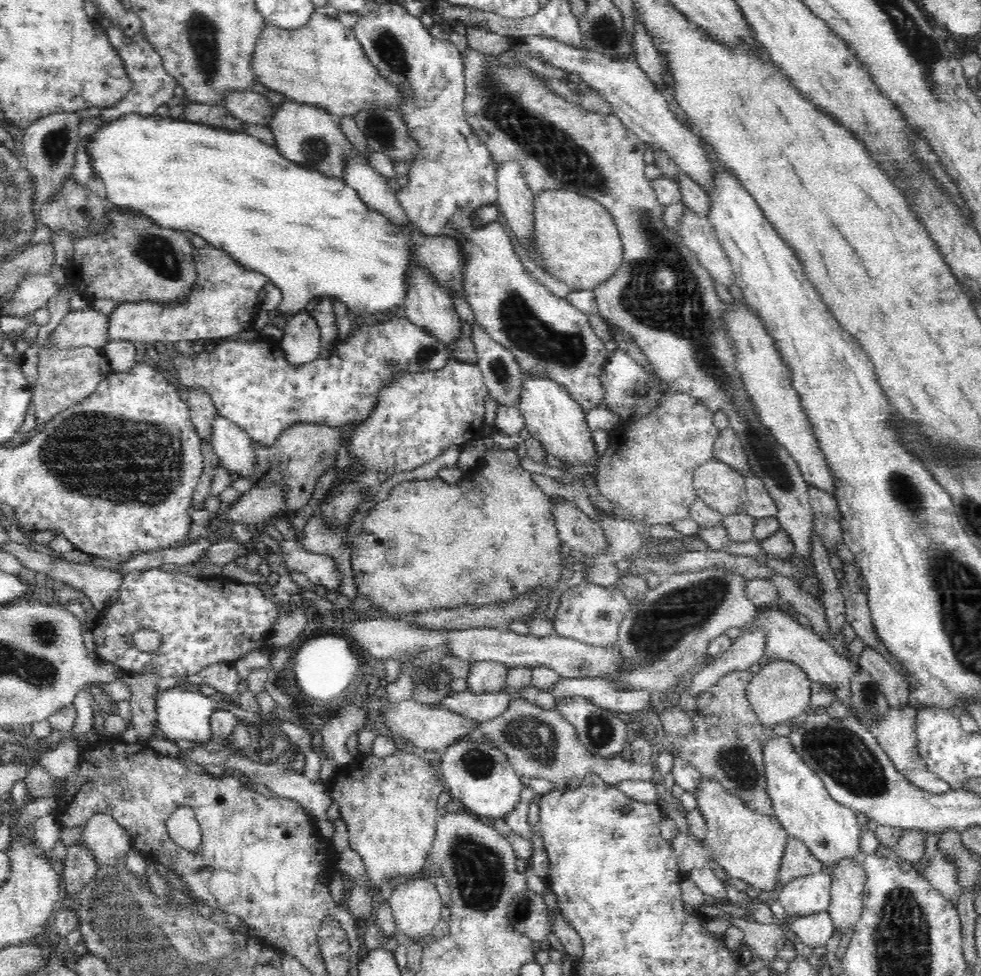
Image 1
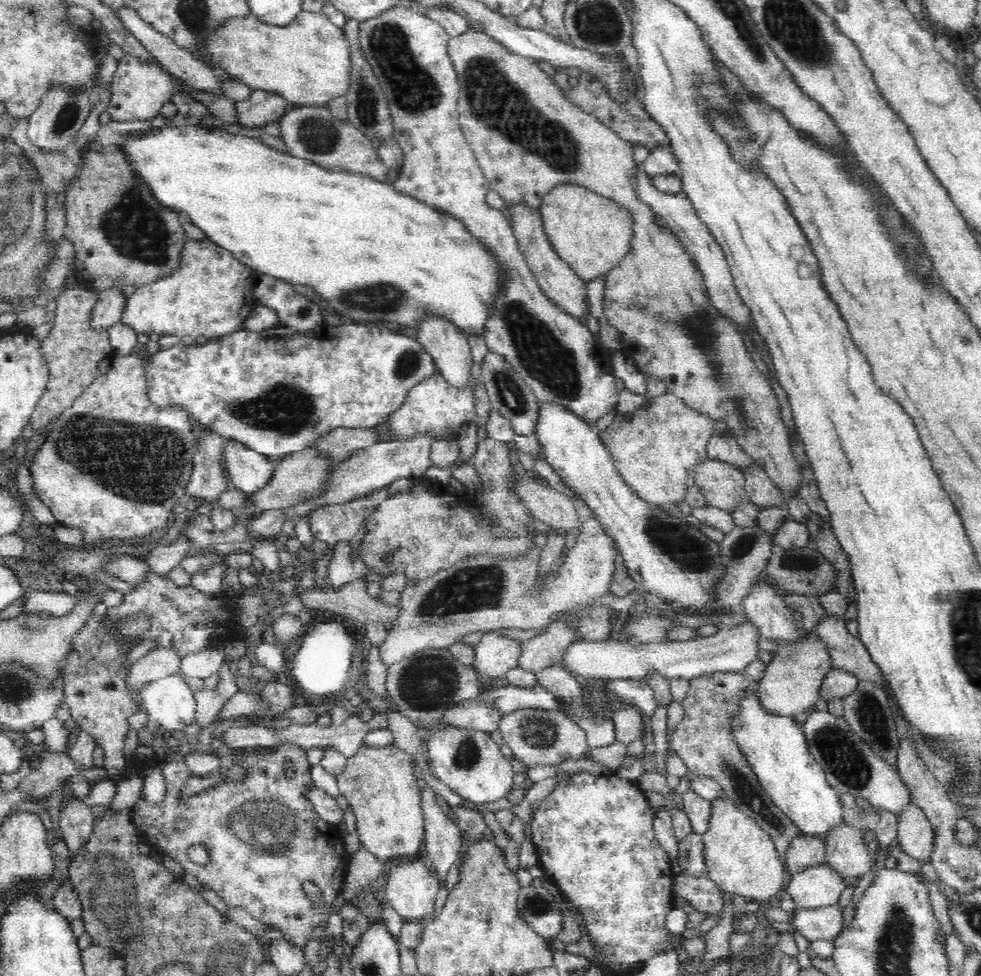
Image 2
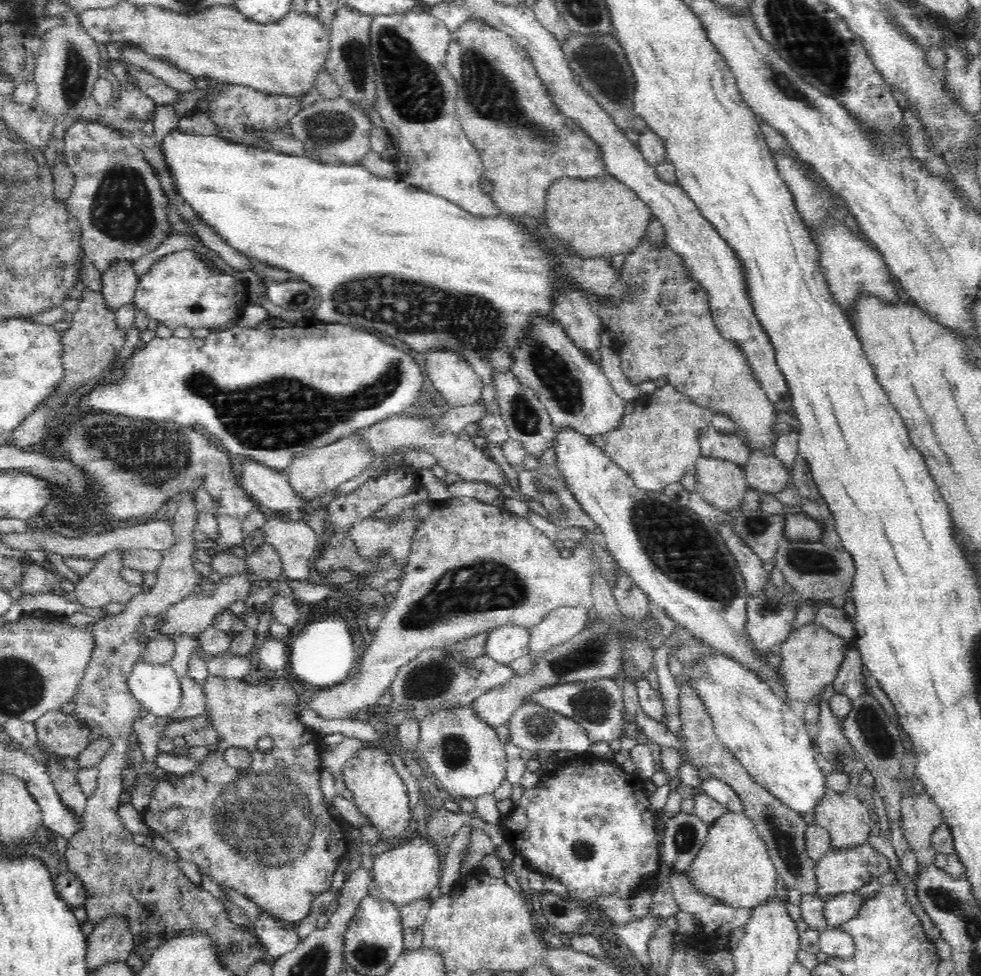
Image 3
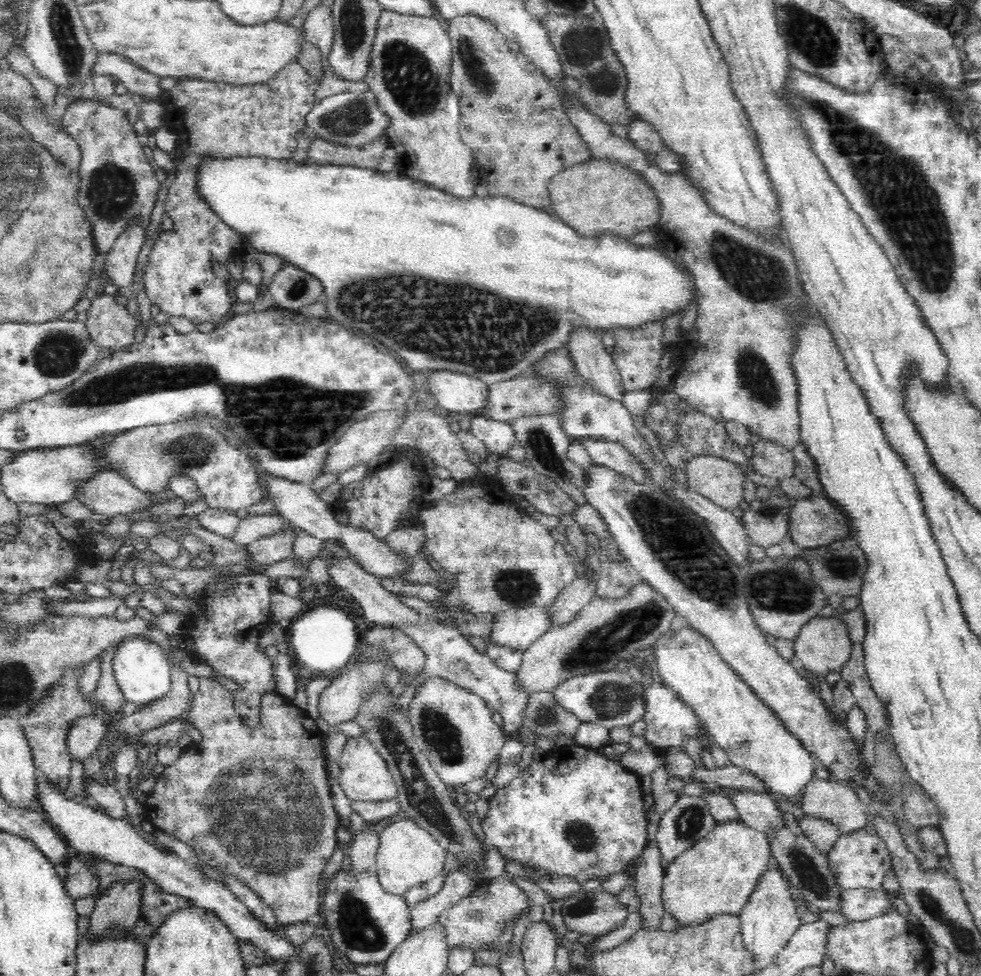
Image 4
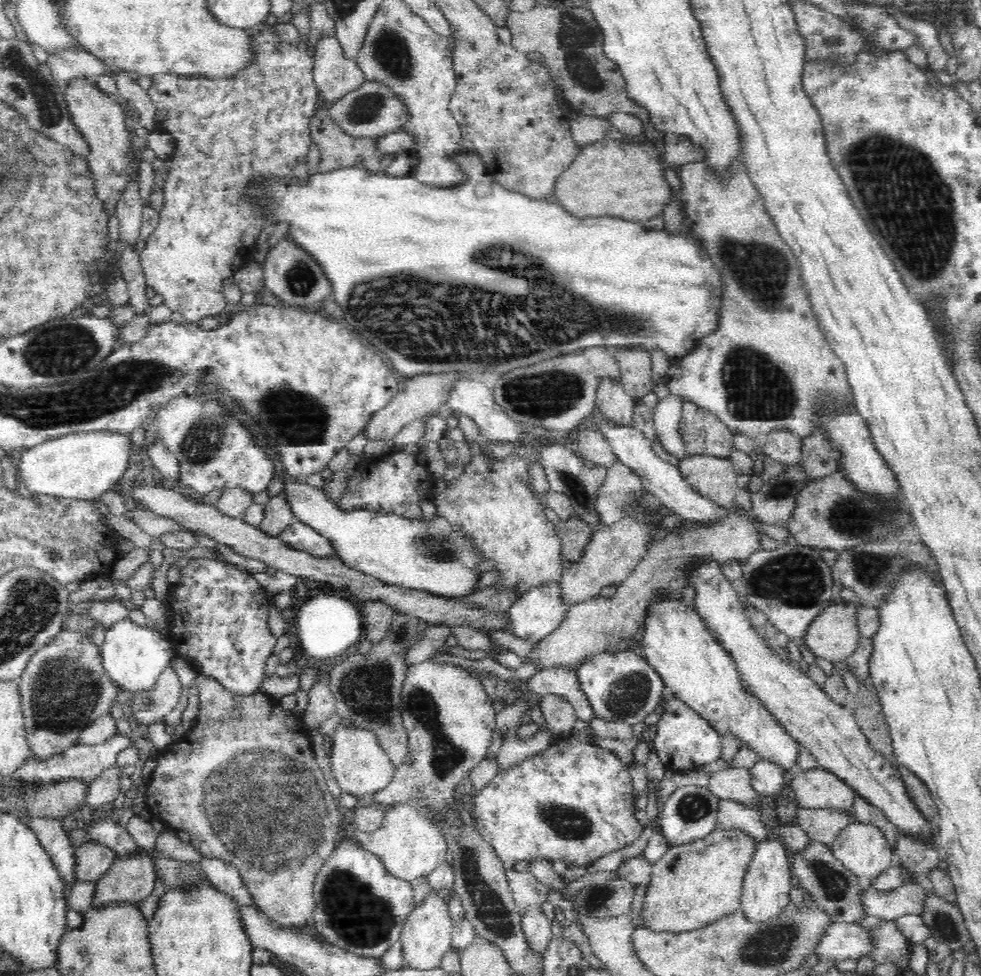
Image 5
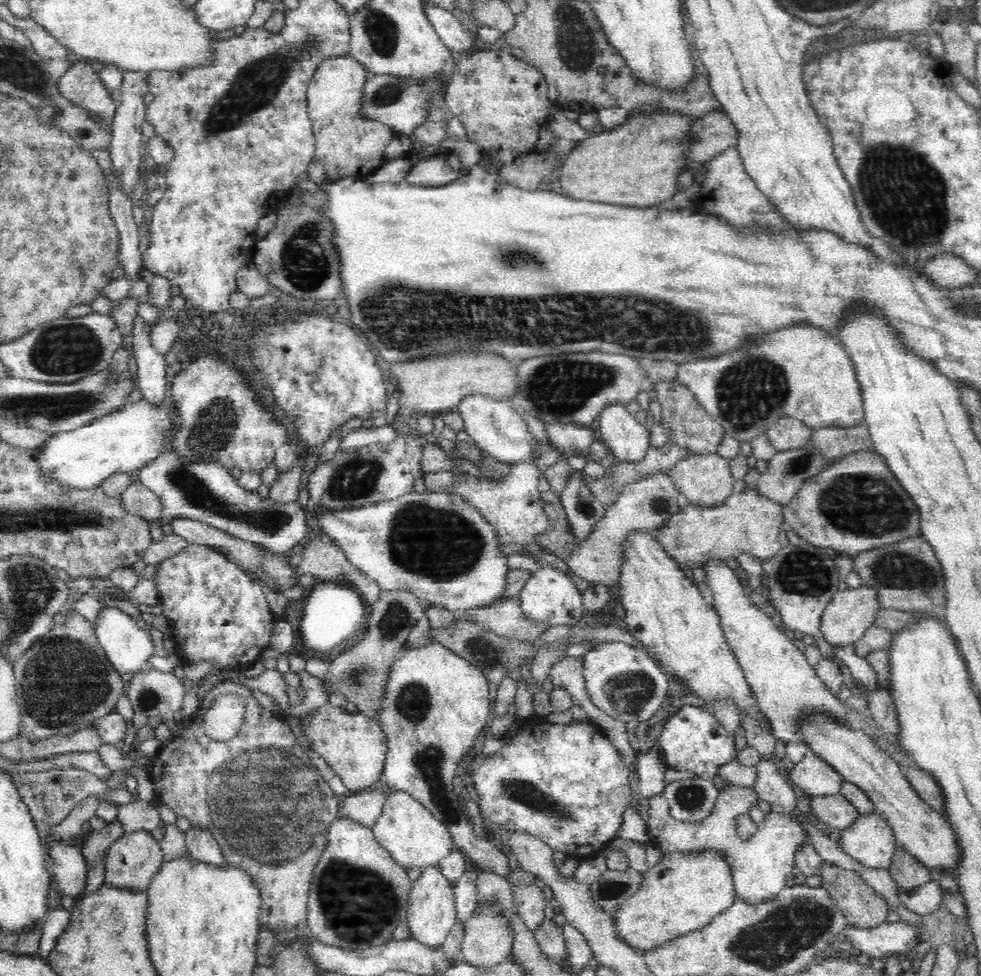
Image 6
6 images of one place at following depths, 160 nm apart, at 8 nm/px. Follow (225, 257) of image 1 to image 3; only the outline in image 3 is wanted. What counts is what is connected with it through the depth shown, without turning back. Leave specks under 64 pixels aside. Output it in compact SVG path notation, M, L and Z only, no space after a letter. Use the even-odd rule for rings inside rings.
M182 250L164 255L140 277L132 306L172 330L182 327L222 329L236 322L241 313L243 292L242 282L234 274L220 272L195 250Z

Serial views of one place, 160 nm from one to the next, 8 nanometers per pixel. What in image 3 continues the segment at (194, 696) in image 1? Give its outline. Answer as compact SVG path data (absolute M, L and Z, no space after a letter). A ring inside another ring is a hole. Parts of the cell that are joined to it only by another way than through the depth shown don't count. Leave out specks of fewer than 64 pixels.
M138 659L127 680L131 693L149 714L170 717L182 706L180 678L171 665L152 665Z

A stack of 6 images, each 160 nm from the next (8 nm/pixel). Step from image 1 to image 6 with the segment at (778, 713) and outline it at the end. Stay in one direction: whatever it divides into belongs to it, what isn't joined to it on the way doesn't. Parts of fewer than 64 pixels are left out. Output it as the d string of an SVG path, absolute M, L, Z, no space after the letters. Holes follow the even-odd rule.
M860 585L859 588L853 590L842 587L824 610L821 620L822 638L834 650L840 650L844 646L854 647L873 626L874 617L880 610L881 604L877 598L877 591L872 587Z

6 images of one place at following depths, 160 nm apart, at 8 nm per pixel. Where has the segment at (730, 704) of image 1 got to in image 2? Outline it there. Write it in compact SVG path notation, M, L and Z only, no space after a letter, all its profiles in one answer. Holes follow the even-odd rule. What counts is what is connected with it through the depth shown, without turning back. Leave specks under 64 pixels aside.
M740 670L738 672L713 672L689 680L689 690L683 702L686 716L673 729L670 737L671 750L684 761L690 773L713 778L726 798L753 818L774 841L782 861L794 838L800 834L798 827L780 811L771 796L764 790L757 774L737 745L733 720L742 712L742 702L752 681Z

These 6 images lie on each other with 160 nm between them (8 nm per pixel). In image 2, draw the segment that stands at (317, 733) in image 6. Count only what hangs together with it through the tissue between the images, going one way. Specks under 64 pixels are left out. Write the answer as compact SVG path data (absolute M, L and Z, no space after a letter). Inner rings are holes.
M396 745L384 748L362 747L352 758L347 759L346 768L337 778L340 794L349 802L356 819L356 828L361 844L372 852L379 862L386 864L391 861L406 863L414 858L425 841L424 813L421 792L423 786L415 774L416 766L413 759Z

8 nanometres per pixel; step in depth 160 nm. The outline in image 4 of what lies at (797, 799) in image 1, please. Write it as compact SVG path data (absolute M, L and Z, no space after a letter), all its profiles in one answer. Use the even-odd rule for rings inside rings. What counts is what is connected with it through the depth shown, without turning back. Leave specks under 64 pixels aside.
M690 627L680 630L673 637L666 635L654 645L656 647L657 678L666 687L671 688L685 705L700 717L709 730L709 738L726 752L730 762L742 770L762 780L770 794L780 794L786 798L801 795L809 782L814 779L814 755L805 749L802 741L790 732L782 719L758 698L754 689L742 680L742 677L730 668L730 665L715 650L715 647Z

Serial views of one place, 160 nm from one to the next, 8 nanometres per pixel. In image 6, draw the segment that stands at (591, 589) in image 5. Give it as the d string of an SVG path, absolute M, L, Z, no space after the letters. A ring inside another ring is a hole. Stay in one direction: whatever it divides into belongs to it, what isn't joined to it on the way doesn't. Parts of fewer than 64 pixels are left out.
M656 473L629 484L622 489L620 496L605 511L586 540L578 543L574 552L564 559L569 573L586 581L589 585L604 584L618 587L620 567L623 565L623 544L630 538L632 531L652 533L662 527L674 514L680 511L679 490L673 479L666 473Z

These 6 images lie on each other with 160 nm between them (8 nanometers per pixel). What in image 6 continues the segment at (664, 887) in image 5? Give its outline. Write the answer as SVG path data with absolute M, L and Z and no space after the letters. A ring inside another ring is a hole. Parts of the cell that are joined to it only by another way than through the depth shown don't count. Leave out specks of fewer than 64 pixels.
M720 851L693 853L671 853L663 855L659 861L643 875L640 888L627 898L615 911L615 930L635 952L644 953L658 945L673 941L692 930L698 930L712 922L723 910L728 910L738 900L735 892L731 866Z

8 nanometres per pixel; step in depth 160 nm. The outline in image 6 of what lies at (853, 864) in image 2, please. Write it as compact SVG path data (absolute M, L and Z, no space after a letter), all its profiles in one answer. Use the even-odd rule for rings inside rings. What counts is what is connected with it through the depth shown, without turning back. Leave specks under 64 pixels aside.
M810 750L793 766L788 779L809 798L840 795L843 783L842 775Z

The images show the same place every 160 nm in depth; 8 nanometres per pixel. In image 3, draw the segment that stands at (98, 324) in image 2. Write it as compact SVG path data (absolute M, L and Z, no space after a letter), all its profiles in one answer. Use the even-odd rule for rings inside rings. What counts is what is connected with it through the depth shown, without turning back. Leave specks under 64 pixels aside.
M118 261L107 273L101 276L102 299L108 311L116 312L122 306L132 304L133 296L139 283L132 264Z

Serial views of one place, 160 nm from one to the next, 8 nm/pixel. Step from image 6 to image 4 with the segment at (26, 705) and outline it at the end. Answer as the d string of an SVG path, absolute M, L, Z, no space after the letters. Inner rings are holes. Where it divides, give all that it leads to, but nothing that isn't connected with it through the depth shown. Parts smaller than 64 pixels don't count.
M82 669L66 673L51 690L51 695L48 695L46 700L38 702L32 708L30 716L25 718L22 723L23 731L33 752L36 768L42 771L42 774L45 774L50 782L62 792L69 791L70 762L73 759L68 752L68 745L66 745L68 728L74 720L94 715L97 709L89 700L90 695L84 697L78 691L78 677L82 674Z

